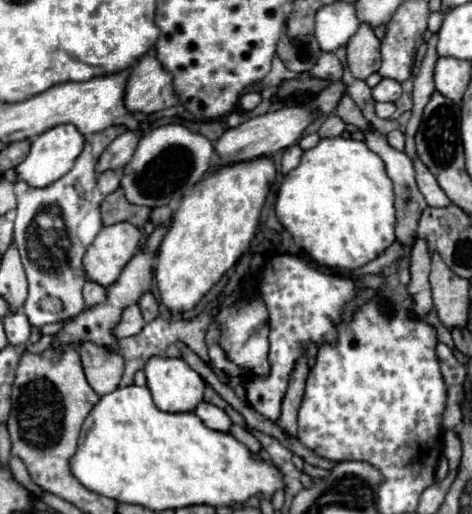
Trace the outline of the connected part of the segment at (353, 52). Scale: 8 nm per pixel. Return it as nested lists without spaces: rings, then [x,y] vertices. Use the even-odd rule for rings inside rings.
[[[359,25],[357,33],[347,43],[347,65],[355,79],[365,81],[381,65],[379,39],[369,25]]]

